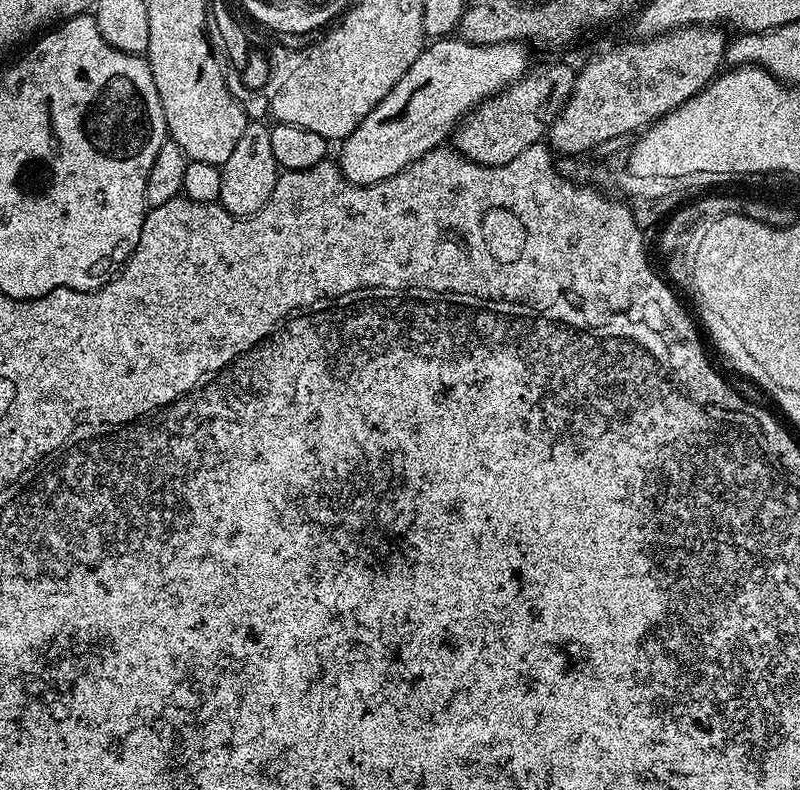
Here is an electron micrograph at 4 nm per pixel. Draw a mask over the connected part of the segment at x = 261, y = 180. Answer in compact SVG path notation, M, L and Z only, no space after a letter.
M250 122L246 130L242 130L242 138L238 138L238 146L226 158L224 164L219 165L222 174L222 190L218 201L224 208L237 218L255 216L268 204L274 194L274 186L278 175L278 165L270 147L270 127L264 122Z

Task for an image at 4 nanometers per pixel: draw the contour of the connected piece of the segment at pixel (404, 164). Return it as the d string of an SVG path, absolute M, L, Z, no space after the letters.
M436 38L418 54L414 66L398 78L394 90L362 118L362 122L339 145L340 173L352 184L377 184L408 168L427 152L441 147L455 132L457 124L483 100L488 100L504 88L511 88L515 80L529 71L529 49L523 43L511 40L501 44L471 44L459 38Z

